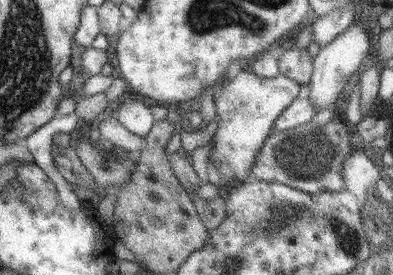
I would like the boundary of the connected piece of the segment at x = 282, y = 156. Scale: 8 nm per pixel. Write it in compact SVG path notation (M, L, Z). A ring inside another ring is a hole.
M343 118L334 119L334 121L330 120L328 123L322 125L316 125L314 122L306 122L286 130L272 130L264 140L263 146L257 152L250 175L257 180L281 183L301 190L302 193L307 192L309 196L320 192L340 191L340 189L344 189L344 180L340 176L344 159L352 151L356 151L357 148L362 152L367 152L366 148L356 143L352 135L352 132L348 130L348 123Z

